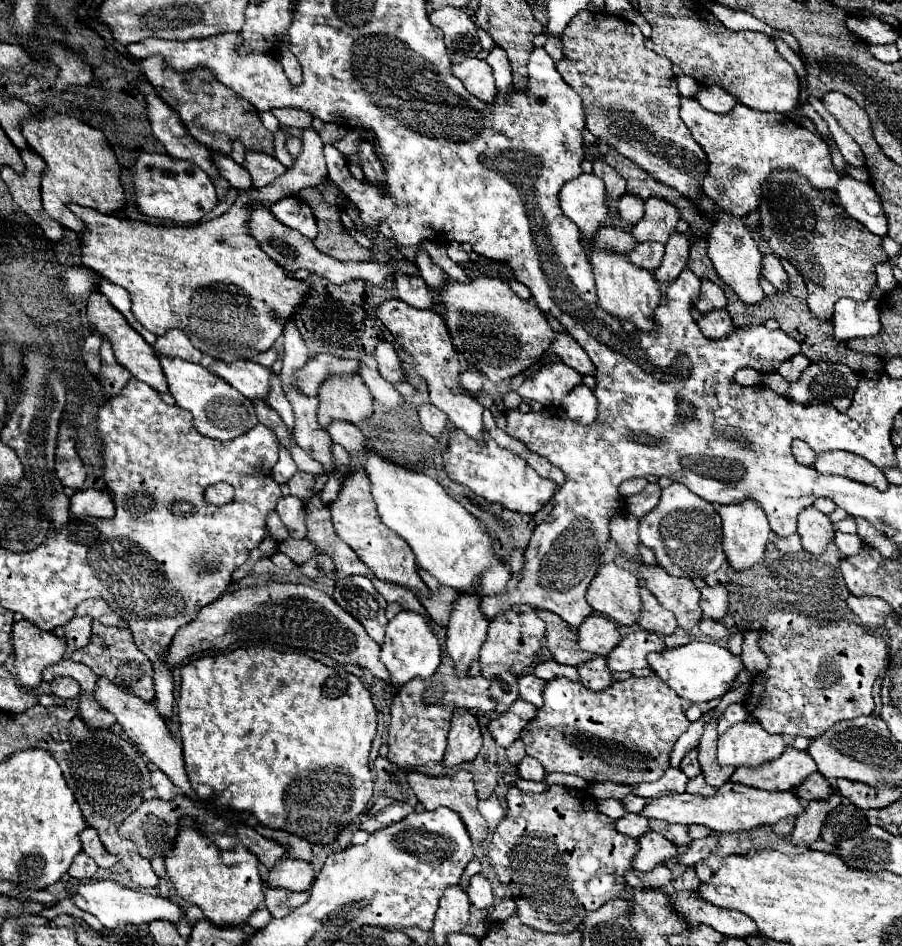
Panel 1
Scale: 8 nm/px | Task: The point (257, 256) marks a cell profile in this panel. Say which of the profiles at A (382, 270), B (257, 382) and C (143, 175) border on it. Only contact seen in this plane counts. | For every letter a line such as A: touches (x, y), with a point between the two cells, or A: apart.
A: touches (255, 238)
B: touches (234, 360)
C: touches (184, 225)

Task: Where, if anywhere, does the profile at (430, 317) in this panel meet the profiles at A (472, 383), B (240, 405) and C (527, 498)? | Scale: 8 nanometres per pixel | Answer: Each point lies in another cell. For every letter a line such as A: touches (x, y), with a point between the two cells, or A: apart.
A: touches (463, 387)
B: apart
C: touches (470, 436)

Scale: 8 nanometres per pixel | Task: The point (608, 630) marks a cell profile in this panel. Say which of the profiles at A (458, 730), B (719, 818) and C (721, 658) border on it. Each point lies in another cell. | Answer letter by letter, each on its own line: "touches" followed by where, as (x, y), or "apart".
A: apart
B: apart
C: apart

